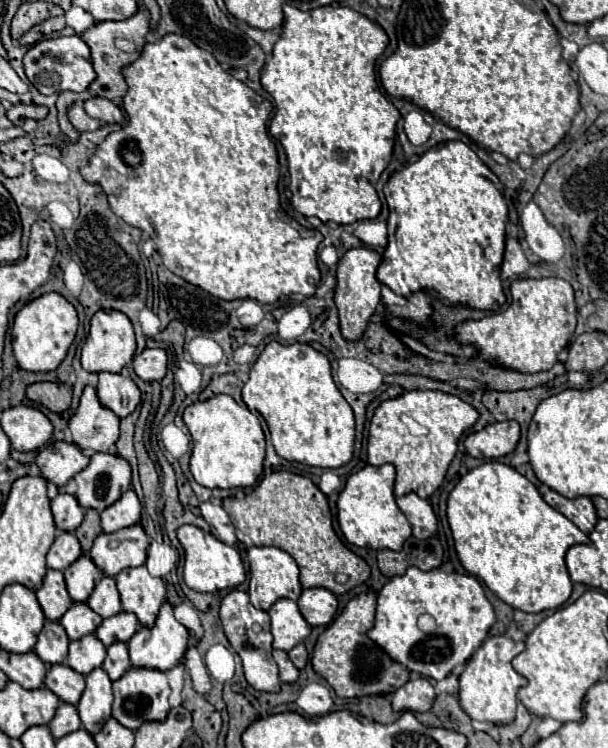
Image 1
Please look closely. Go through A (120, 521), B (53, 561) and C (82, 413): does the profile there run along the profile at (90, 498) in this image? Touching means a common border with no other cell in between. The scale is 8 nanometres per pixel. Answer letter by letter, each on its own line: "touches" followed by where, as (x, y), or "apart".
A: touches (116, 501)
B: apart
C: touches (98, 451)

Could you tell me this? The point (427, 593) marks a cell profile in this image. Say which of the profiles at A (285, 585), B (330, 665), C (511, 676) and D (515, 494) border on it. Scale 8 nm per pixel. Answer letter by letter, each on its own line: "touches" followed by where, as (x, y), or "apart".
A: apart
B: touches (379, 645)
C: touches (473, 652)
D: touches (476, 577)

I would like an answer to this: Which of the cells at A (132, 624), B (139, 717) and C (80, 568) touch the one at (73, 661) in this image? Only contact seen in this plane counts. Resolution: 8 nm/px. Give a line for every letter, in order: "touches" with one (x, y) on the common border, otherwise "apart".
A: touches (99, 640)
B: apart
C: apart

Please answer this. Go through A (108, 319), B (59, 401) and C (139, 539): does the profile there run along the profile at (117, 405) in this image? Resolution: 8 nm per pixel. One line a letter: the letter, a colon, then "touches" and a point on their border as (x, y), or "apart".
A: touches (110, 372)
B: apart
C: apart

